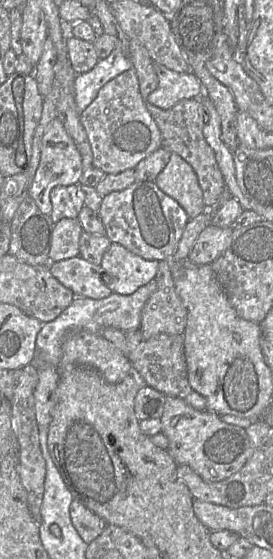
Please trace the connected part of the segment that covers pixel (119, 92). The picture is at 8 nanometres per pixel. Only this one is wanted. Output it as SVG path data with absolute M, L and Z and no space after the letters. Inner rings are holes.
M132 67L107 82L96 98L80 113L87 133L93 164L105 174L118 174L136 165L161 147L160 130L146 109L139 83Z

